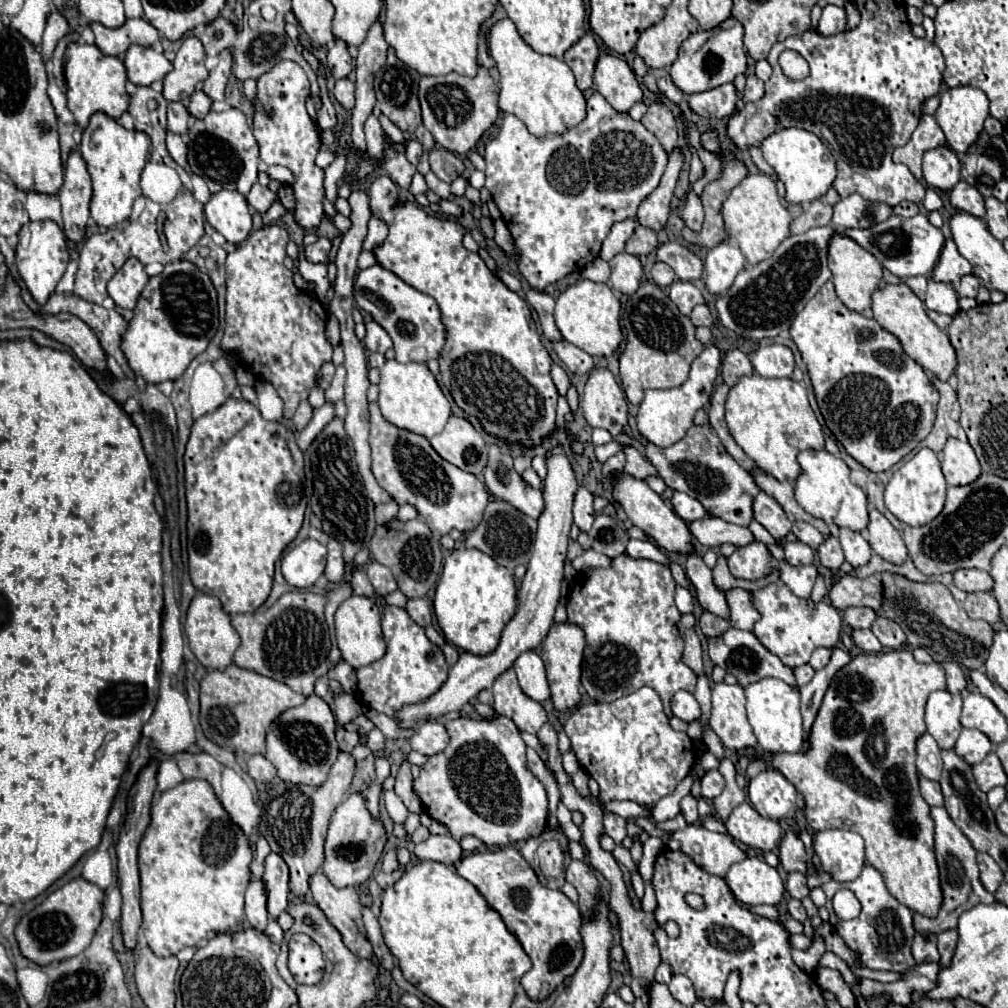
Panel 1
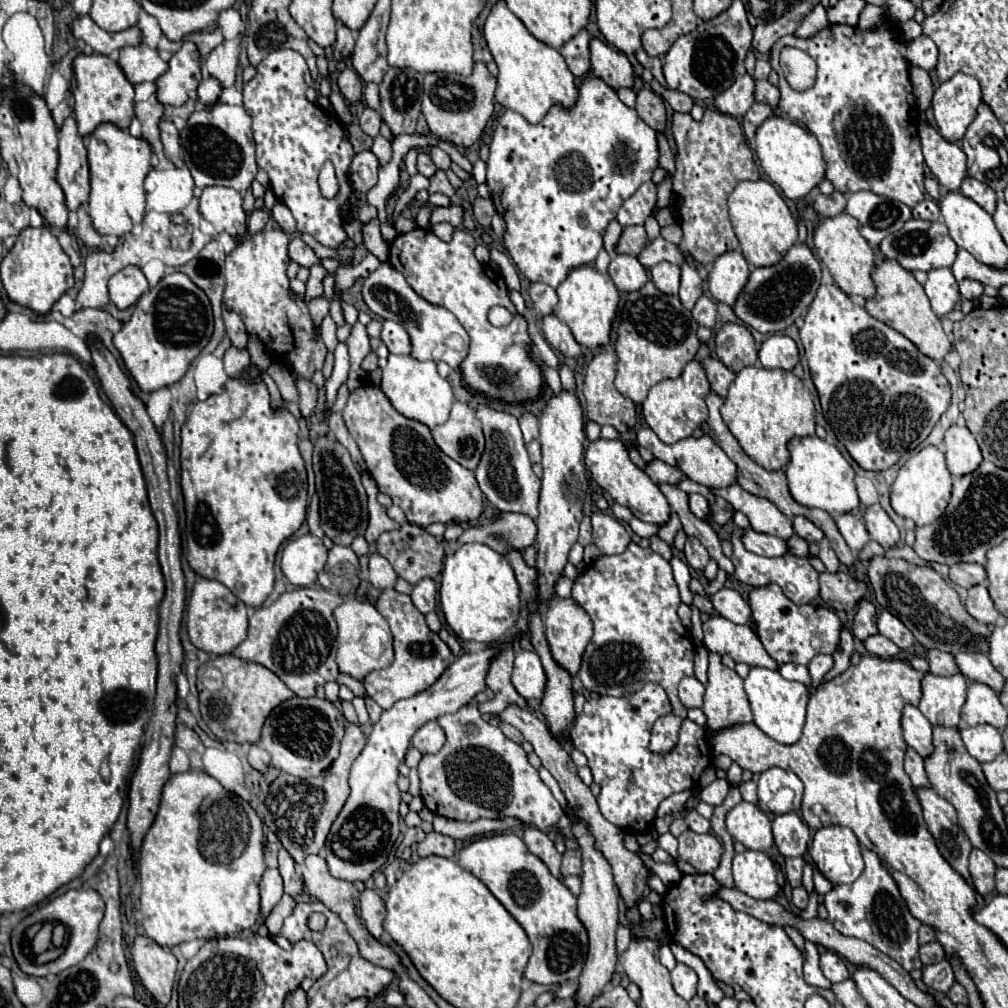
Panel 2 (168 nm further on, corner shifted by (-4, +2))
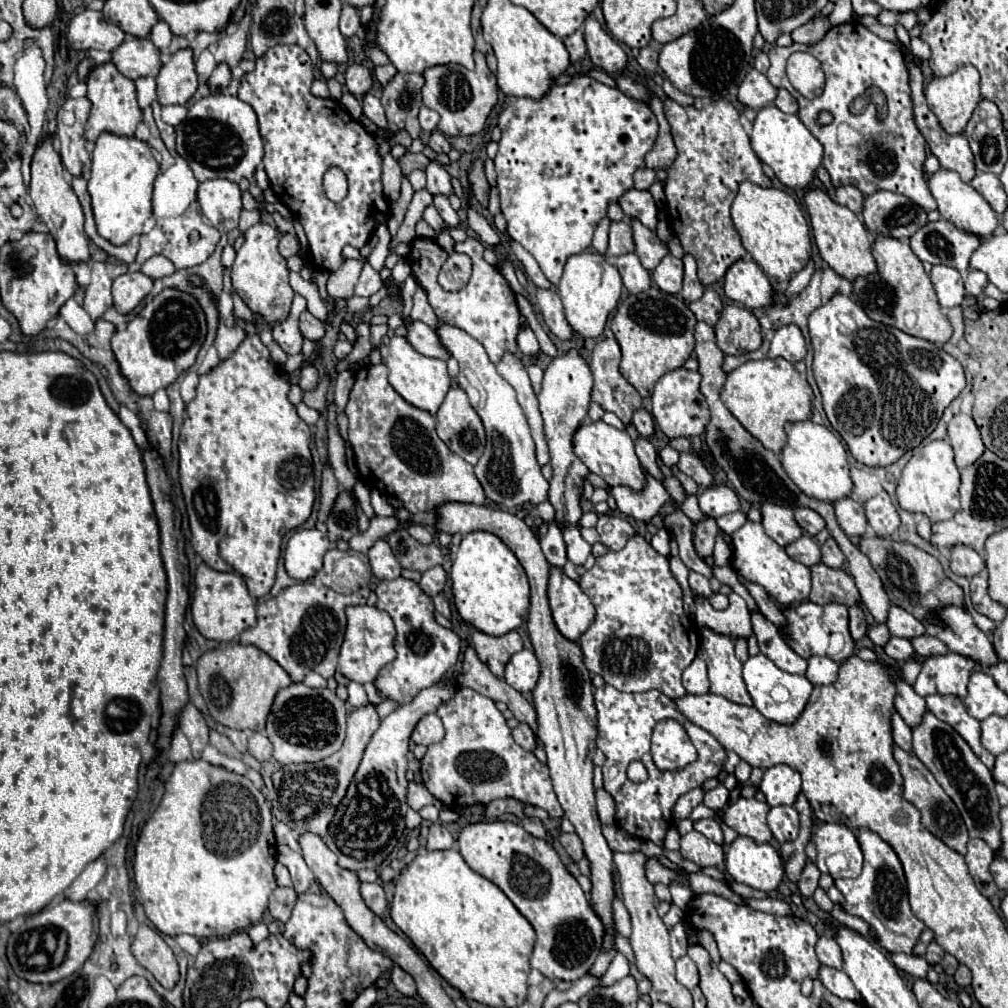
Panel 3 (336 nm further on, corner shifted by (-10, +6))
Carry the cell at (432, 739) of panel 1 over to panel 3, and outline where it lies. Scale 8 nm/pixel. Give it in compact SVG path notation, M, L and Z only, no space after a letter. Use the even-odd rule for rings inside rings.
M429 713L429 715L425 715L425 717L417 723L411 739L413 739L415 743L419 743L419 745L427 745L427 747L429 747L429 745L433 745L433 743L439 743L443 737L445 737L445 729L443 729L441 719L439 719L435 713Z

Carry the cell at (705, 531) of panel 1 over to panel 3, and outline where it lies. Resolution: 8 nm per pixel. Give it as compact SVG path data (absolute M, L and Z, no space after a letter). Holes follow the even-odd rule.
M803 535L797 541L785 545L785 553L791 559L795 559L795 561L807 565L807 567L813 567L813 565L817 565L821 561L821 551L819 551L817 543L809 535Z

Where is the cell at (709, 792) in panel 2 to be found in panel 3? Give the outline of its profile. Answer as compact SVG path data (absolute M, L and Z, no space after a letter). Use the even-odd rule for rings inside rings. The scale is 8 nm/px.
M721 783L721 785L717 785L715 789L711 789L711 791L707 791L707 793L705 793L703 803L705 803L707 807L711 807L711 809L719 811L719 809L723 809L723 807L725 807L727 799L729 799L729 789Z

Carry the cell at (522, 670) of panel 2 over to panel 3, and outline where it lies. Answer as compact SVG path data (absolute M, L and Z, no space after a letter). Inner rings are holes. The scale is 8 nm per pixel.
M523 649L515 653L505 667L505 681L519 693L533 691L541 675L541 665L535 651Z

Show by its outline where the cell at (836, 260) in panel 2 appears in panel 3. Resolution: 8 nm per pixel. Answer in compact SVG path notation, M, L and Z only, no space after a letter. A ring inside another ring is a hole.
M809 191L805 195L805 205L811 217L811 227L813 227L813 235L815 235L815 243L819 247L819 253L823 257L823 261L841 277L855 281L857 277L867 277L871 273L877 271L875 267L875 259L871 255L871 243L867 237L867 229L863 225L863 221L845 205L835 203L825 191Z

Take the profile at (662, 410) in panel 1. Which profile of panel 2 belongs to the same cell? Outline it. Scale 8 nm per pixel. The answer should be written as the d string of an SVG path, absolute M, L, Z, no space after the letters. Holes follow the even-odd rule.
M689 361L683 373L677 379L665 379L651 387L647 399L643 401L643 417L647 425L657 433L663 443L677 443L681 439L691 437L691 433L707 421L707 405L705 395L711 391L705 369L699 361Z

